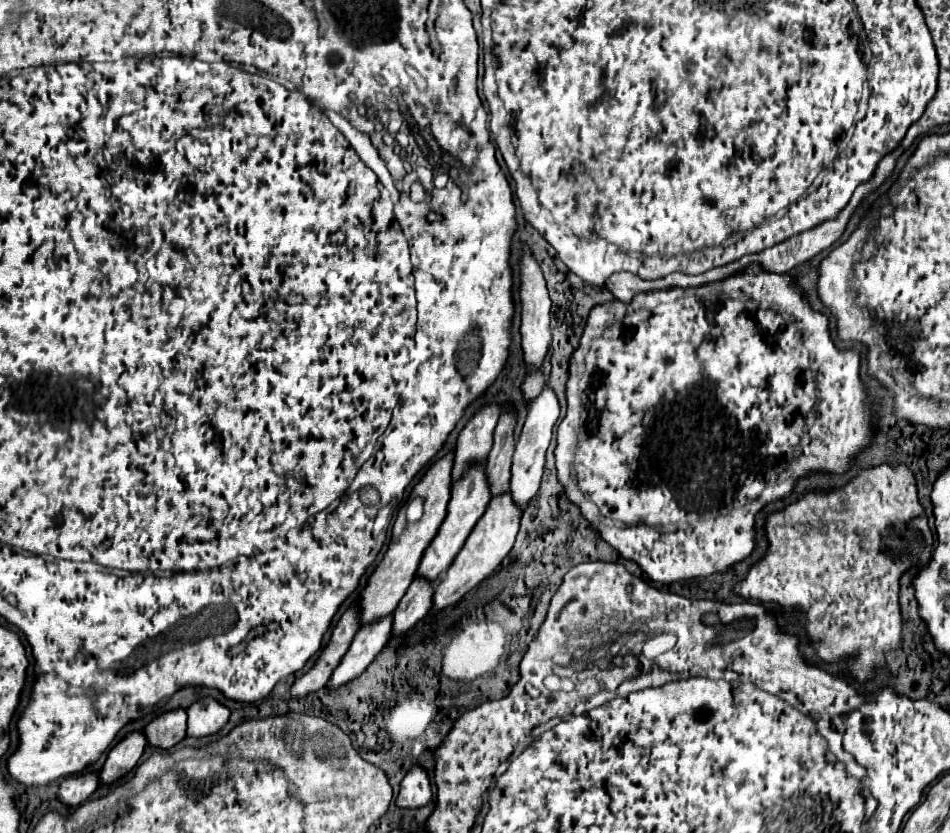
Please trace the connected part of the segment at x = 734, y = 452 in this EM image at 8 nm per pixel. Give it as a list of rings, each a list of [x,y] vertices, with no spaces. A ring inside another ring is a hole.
[[[750,264],[750,268],[744,268],[744,272],[736,272],[736,276],[728,276],[724,280],[718,280],[716,284],[704,284],[700,288],[668,288],[662,292],[640,292],[640,296],[636,296],[632,304],[620,304],[620,300],[612,300],[594,306],[588,314],[580,344],[572,352],[572,358],[568,362],[568,410],[558,426],[554,450],[558,482],[562,484],[568,500],[580,508],[582,518],[590,522],[594,532],[606,544],[610,544],[620,558],[636,562],[650,582],[672,584],[688,578],[724,574],[736,562],[746,560],[756,548],[756,514],[768,502],[780,500],[782,496],[786,498],[794,490],[796,482],[808,474],[846,474],[852,466],[856,466],[858,454],[874,444],[878,436],[880,416],[876,412],[878,400],[870,394],[869,385],[860,377],[859,350],[840,349],[832,344],[828,316],[810,308],[804,290],[796,284],[794,276],[764,272],[760,264]],[[838,368],[844,368],[842,376],[834,374],[834,370]],[[814,406],[818,408],[818,416],[808,425],[806,416],[808,412],[812,412]]]

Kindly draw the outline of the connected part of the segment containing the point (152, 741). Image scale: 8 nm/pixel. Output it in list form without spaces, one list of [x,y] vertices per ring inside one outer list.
[[[172,710],[158,718],[154,718],[146,730],[144,736],[150,746],[156,748],[172,748],[186,736],[186,712],[184,710]]]

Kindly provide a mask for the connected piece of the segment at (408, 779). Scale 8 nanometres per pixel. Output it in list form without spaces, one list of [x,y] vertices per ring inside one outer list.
[[[414,766],[400,782],[400,794],[396,798],[398,808],[420,808],[432,800],[430,780],[424,768]]]

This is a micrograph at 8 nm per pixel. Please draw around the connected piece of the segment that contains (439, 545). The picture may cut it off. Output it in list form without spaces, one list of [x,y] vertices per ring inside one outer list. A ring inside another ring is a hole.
[[[486,462],[480,468],[470,468],[462,480],[458,480],[452,486],[452,498],[448,502],[448,512],[444,522],[440,524],[432,544],[424,550],[424,556],[420,560],[420,568],[416,572],[416,576],[428,580],[428,582],[436,582],[440,578],[442,572],[448,570],[448,566],[452,564],[452,560],[456,558],[456,554],[460,552],[460,548],[464,546],[468,534],[472,532],[472,528],[476,526],[476,522],[480,520],[480,516],[484,514],[488,502],[490,502],[490,492],[488,492],[488,482],[486,482]]]

